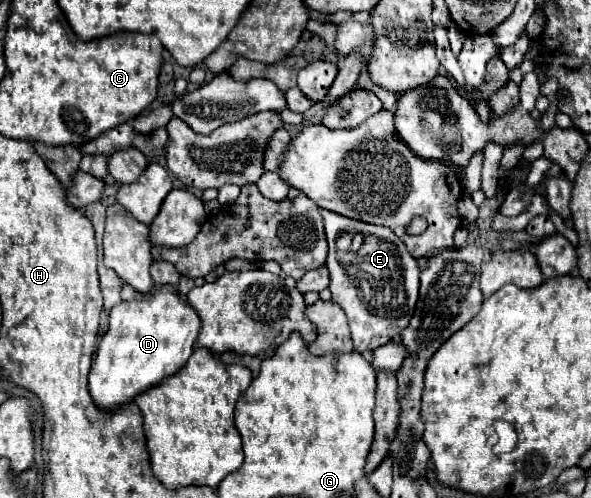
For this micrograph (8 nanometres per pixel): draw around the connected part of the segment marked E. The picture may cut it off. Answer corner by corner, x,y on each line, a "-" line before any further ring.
320,210
320,212
324,218
324,226
326,226
326,238
330,244
326,268
330,270
332,300
338,306
342,306
348,316
354,350
358,350
358,352
376,350
378,346
390,342
392,336
400,334
414,314
414,306
418,300
418,286
420,286
418,262
416,262
416,258
410,256
410,252
406,250
402,240
396,238
388,228
342,218
340,214
334,214
328,210

